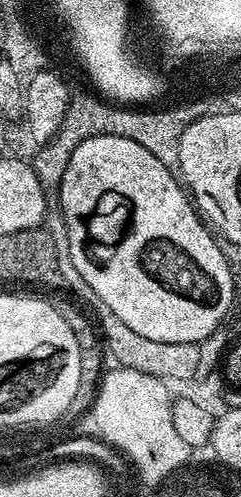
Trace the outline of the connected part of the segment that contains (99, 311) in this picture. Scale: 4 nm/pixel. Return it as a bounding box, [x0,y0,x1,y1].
[43,211,199,382]

